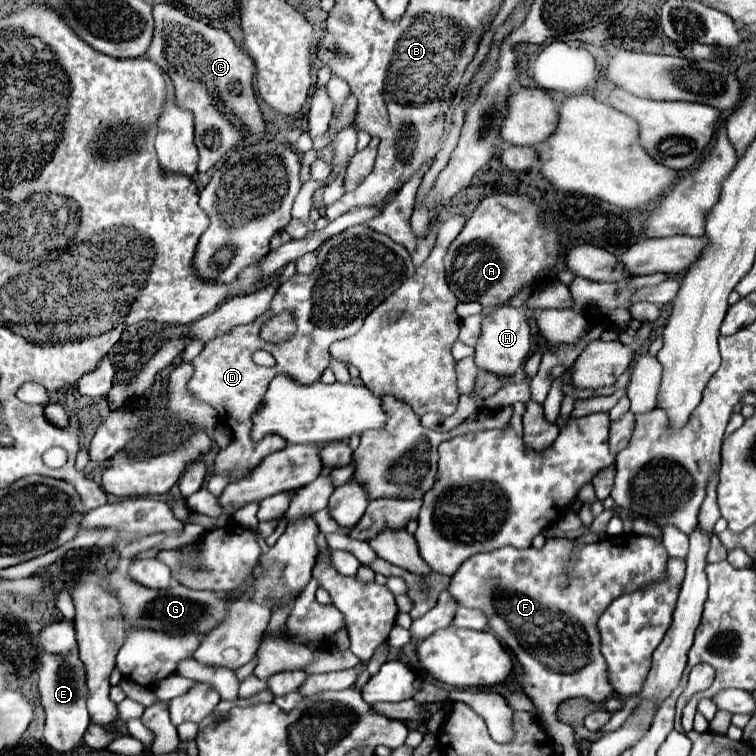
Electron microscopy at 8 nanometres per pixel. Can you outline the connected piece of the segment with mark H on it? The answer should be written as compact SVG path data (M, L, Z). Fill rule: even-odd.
M510 300L506 304L498 304L490 308L484 314L482 332L476 342L476 356L474 356L476 366L480 370L488 370L512 378L522 368L528 352L530 352L530 326L524 312L520 308L514 308Z

